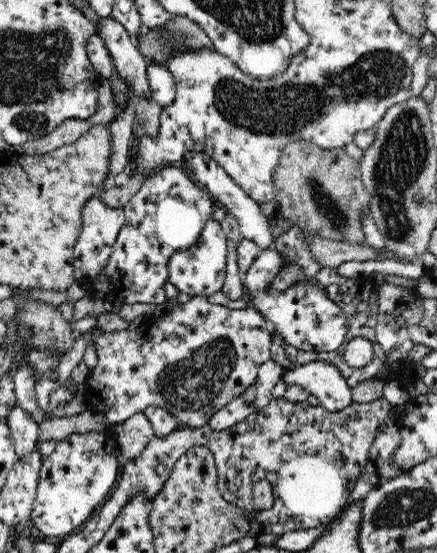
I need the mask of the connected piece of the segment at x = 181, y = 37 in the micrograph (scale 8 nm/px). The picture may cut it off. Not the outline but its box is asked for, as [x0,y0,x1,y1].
[136,16,213,63]

